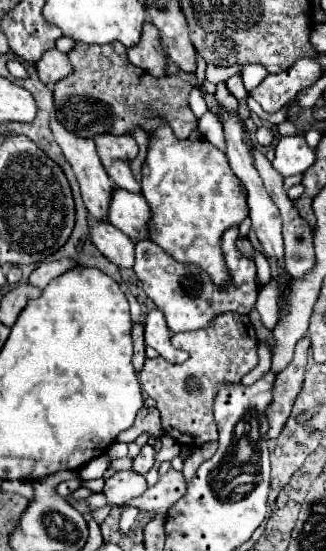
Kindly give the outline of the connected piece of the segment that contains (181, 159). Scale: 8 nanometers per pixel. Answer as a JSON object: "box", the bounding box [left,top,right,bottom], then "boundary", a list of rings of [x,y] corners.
{"box":[141,125,247,287],"boundary":[[[161,125],[151,133],[151,145],[149,153],[143,165],[143,179],[141,179],[143,195],[151,207],[151,241],[161,245],[161,249],[169,255],[173,255],[179,263],[193,263],[201,267],[205,273],[209,273],[211,281],[217,287],[225,287],[231,281],[229,269],[223,259],[221,251],[221,235],[235,225],[241,225],[241,221],[247,217],[247,199],[245,191],[231,173],[231,167],[227,165],[225,153],[213,147],[209,141],[181,141],[173,135],[167,125]]]}

